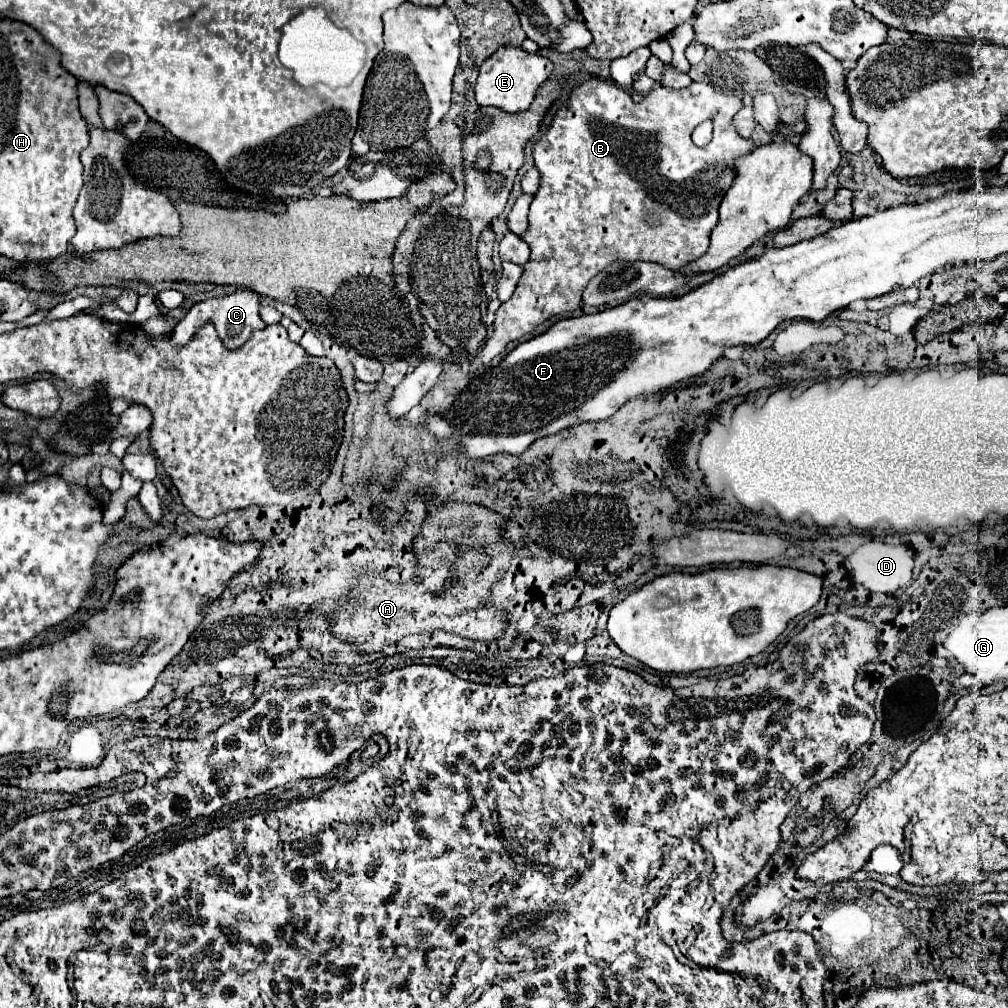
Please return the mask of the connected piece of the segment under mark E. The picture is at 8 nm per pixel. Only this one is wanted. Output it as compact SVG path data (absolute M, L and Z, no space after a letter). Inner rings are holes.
M504 45L492 57L488 57L482 63L478 81L474 85L476 101L482 107L488 107L488 105L498 107L504 113L524 111L526 107L530 107L530 103L536 95L536 89L552 75L552 71L554 71L554 63L548 57L532 55L532 53L526 53L520 47Z

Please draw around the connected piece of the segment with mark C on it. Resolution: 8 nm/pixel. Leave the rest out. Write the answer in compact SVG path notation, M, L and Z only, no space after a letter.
M236 287L236 291L230 293L230 295L212 297L212 299L200 301L200 303L196 303L196 305L186 313L186 317L176 325L176 329L174 329L174 341L176 341L178 345L188 343L190 337L196 333L196 329L198 329L204 321L212 321L212 323L216 325L216 331L218 331L220 339L222 339L228 347L236 349L236 347L240 347L240 345L250 337L252 331L266 327L266 323L264 323L262 317L260 317L260 299L262 299L262 297L260 297L256 291L246 289L246 287Z

